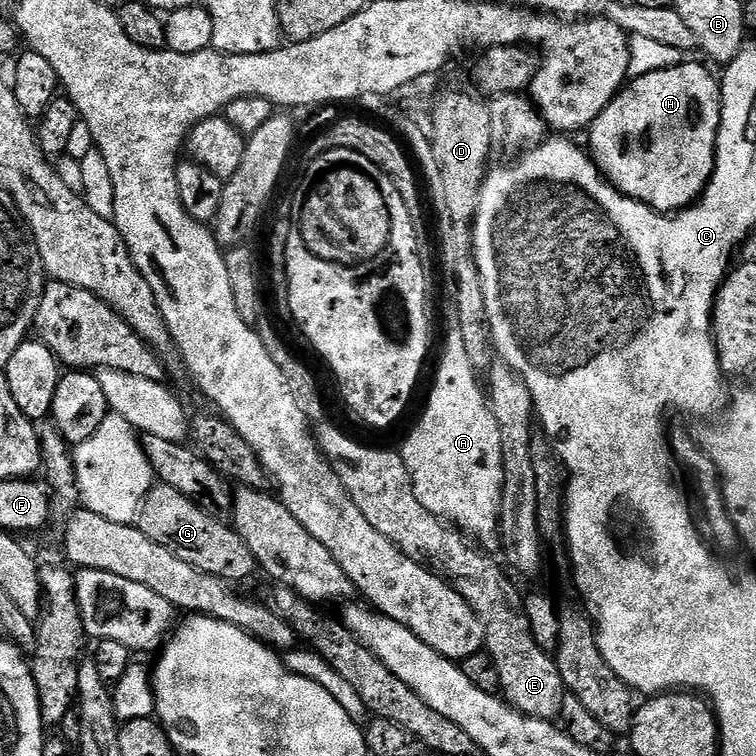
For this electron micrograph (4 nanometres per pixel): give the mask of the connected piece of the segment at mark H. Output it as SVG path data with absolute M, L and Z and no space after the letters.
M685 62L673 68L654 70L650 74L635 77L631 82L625 83L620 93L606 106L606 110L602 110L602 114L598 114L598 118L592 124L592 127L587 129L586 137L588 136L589 145L587 144L587 147L590 149L592 160L596 163L596 169L599 170L600 175L603 176L609 184L613 184L623 196L629 196L638 202L642 202L646 206L650 206L655 212L671 214L673 212L679 212L681 208L691 208L692 205L700 199L700 195L704 193L704 187L708 185L712 171L716 168L716 139L718 138L719 129L720 86L717 77L712 77L700 64Z

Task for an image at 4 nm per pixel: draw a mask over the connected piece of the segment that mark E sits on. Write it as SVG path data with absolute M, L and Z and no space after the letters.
M326 420L319 425L316 432L317 444L320 452L327 458L328 464L338 476L343 488L350 494L351 500L362 516L366 518L374 530L378 530L400 552L406 554L411 560L418 561L429 571L435 572L441 579L446 580L470 606L477 619L484 650L498 670L501 697L524 716L536 717L538 720L553 721L557 719L566 695L566 689L561 680L561 675L558 674L555 659L536 644L535 635L527 627L524 600L522 596L520 598L517 588L509 584L501 568L482 552L483 549L477 548L478 550L476 550L474 548L476 546L465 535L446 525L440 517L430 514L417 501L408 467L399 451L390 452L362 446L348 438L329 422Z

